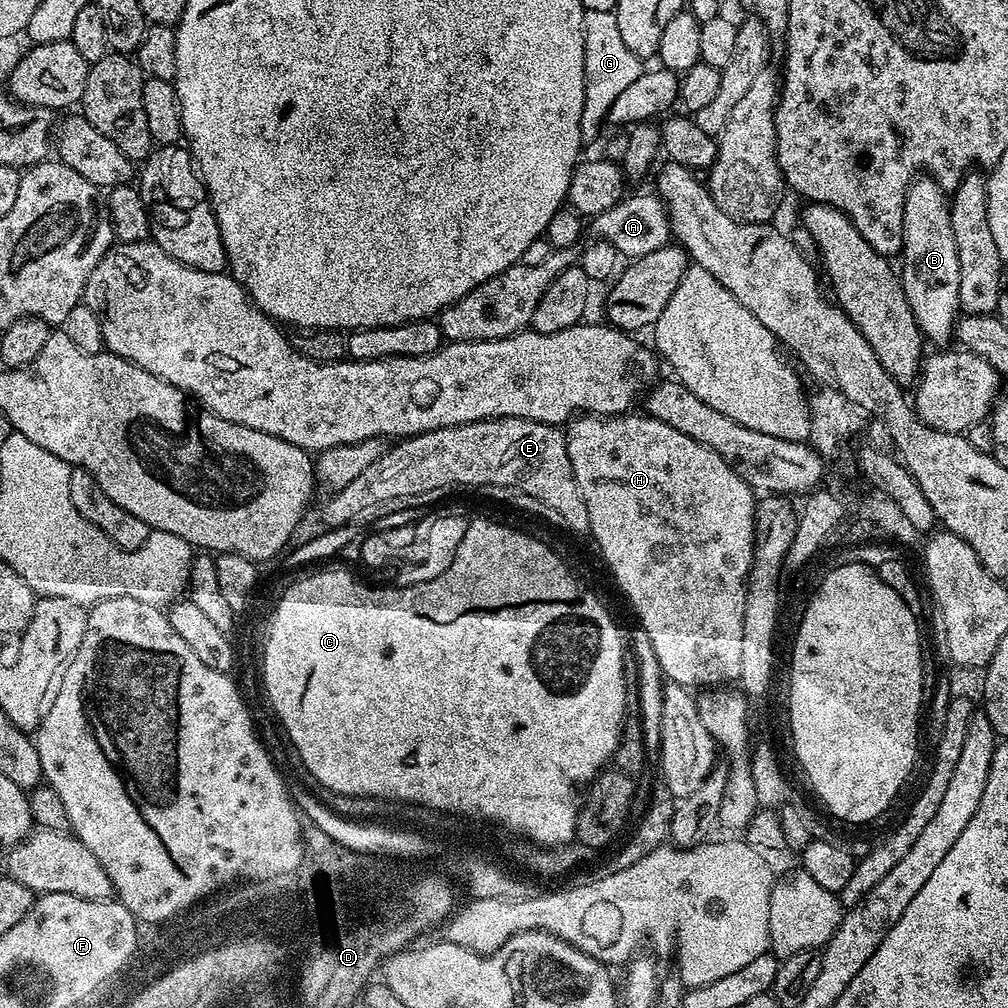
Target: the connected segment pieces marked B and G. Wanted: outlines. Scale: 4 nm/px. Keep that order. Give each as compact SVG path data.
M917 178L913 180L904 199L904 269L899 269L898 275L906 302L910 302L910 310L918 322L920 331L927 343L932 346L944 346L949 339L953 339L958 317L961 315L960 299L958 298L958 242L954 242L954 226L950 226L949 197L940 184L931 178Z
M590 10L584 13L584 101L582 102L582 122L580 123L580 135L585 141L592 140L600 132L600 127L605 127L608 111L614 104L618 94L626 90L640 76L642 71L641 57L626 46L622 33L618 30L618 18L615 11Z

